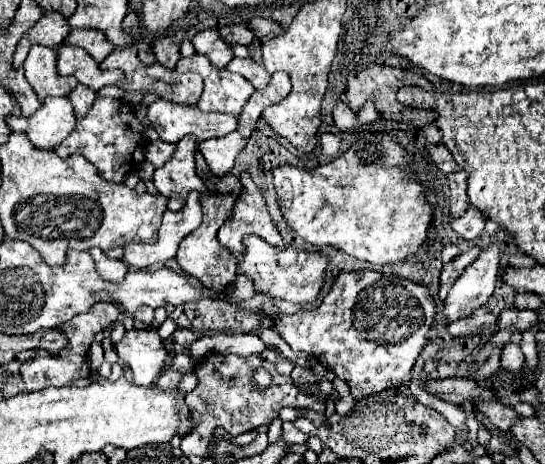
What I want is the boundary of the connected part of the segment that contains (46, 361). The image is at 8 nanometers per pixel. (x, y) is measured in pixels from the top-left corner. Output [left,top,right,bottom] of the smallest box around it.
[20,302,118,392]

